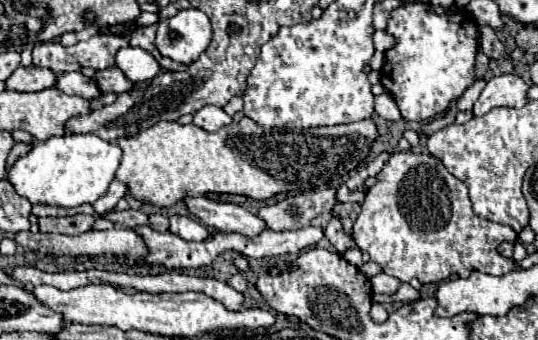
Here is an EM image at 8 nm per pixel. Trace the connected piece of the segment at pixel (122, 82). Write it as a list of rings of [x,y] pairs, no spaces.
[[[112,68],[112,70],[100,70],[96,72],[94,80],[98,82],[102,92],[114,92],[114,94],[122,94],[122,92],[130,92],[134,88],[134,82],[128,80],[120,68]]]

